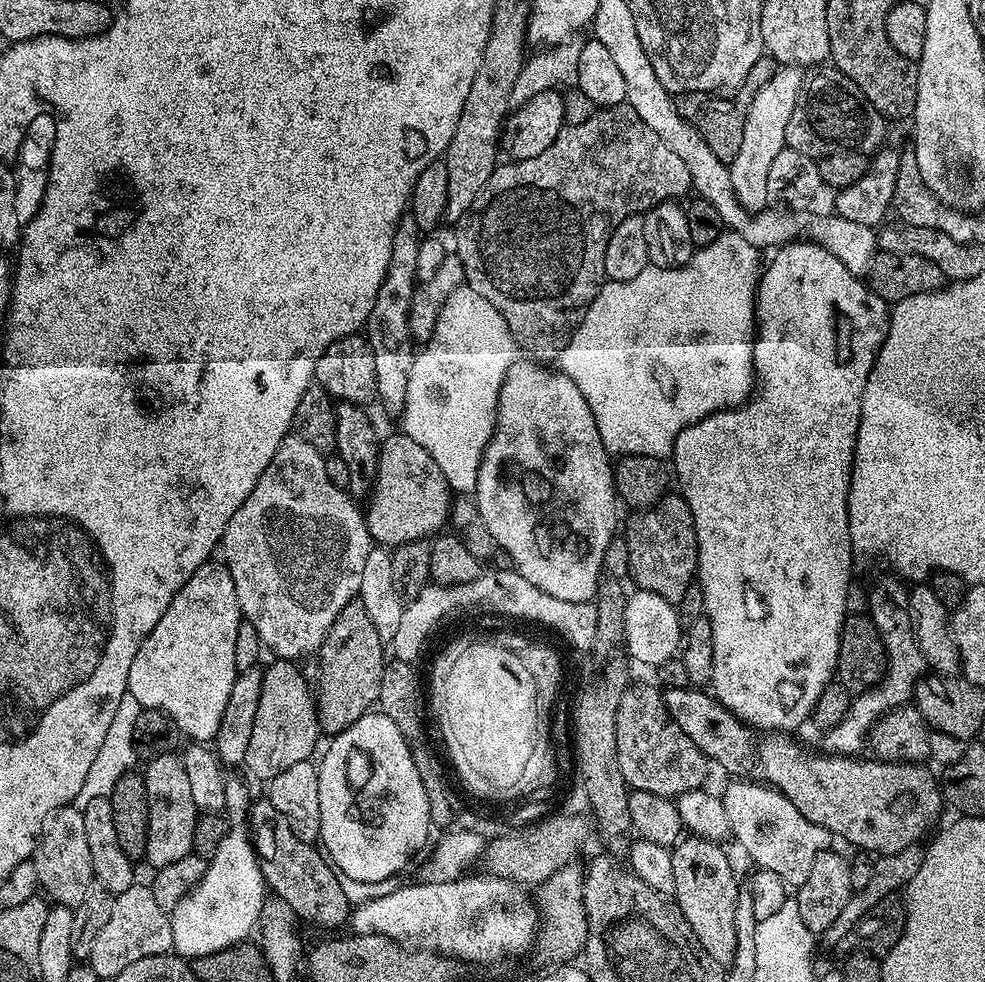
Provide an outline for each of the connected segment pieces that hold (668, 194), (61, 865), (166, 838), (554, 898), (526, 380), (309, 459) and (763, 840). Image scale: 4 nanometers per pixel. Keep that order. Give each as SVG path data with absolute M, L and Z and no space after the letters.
M627 102L615 104L609 108L600 108L593 116L586 118L586 122L565 123L558 138L554 138L553 144L547 150L542 150L542 154L538 154L538 158L526 158L507 163L501 163L494 169L490 182L486 182L486 186L482 186L482 194L478 194L478 198L474 198L470 210L466 210L464 217L455 225L456 248L454 248L454 252L459 256L464 267L464 279L467 287L478 290L478 294L482 294L482 298L486 298L486 302L490 302L490 306L494 306L494 310L498 310L498 314L502 314L517 345L523 351L524 348L528 351L525 353L552 352L552 354L559 354L576 333L576 327L580 325L586 310L590 310L598 290L604 285L606 242L610 238L614 226L618 226L618 222L622 222L622 218L643 214L649 208L653 208L655 204L663 204L665 201L679 201L681 199L679 196L684 196L687 192L691 193L693 186L690 170L686 170L686 162L682 162L682 158L678 158L678 154L674 154L674 150L670 150L670 146L666 146L666 142L662 142L662 138L658 138L658 134L654 134L654 130L650 130L650 126L646 126L646 122L642 122L642 118L638 118L636 111Z
M79 807L59 808L44 819L40 838L36 841L36 850L30 859L34 870L38 870L40 888L57 905L75 910L82 898L86 898L86 890L90 890L94 882L90 846L86 843L86 826L82 823L82 811Z
M167 752L147 761L143 767L142 775L150 802L150 830L144 854L147 863L152 863L153 869L159 870L170 866L170 862L178 862L178 858L193 855L192 843L198 809L194 794L190 794L190 777L179 755Z
M576 862L565 865L534 892L534 903L538 909L538 931L534 939L534 953L548 966L560 966L581 955L588 933L586 910L584 909L584 873Z
M517 359L516 363L510 366L510 370L502 382L496 411L496 428L492 432L484 455L480 458L474 499L478 510L482 510L482 519L485 520L490 534L494 534L497 549L510 557L512 568L520 572L522 578L526 578L526 582L534 582L534 586L538 586L538 590L546 590L546 594L550 594L554 598L562 598L566 602L589 602L593 599L602 575L606 546L610 546L613 536L618 532L618 524L616 528L618 497L614 464L610 459L610 453L604 449L604 443L598 434L598 422L594 422L594 414L590 410L582 390L578 390L576 383L565 372L559 371L555 367L552 367L553 369L543 368L542 365L535 364L532 360L535 359Z
M299 434L288 435L254 490L250 490L250 498L234 510L234 518L224 531L222 560L230 570L230 578L234 578L240 615L258 630L261 645L281 660L295 661L300 658L296 656L319 649L330 626L334 626L334 618L359 597L366 554L374 546L365 513L356 509L357 501L345 489L326 478L324 461L322 453Z
M744 778L733 779L736 781L722 791L731 839L740 843L741 850L753 860L756 868L774 870L789 886L807 885L810 870L814 870L814 858L829 847L828 829L807 820L798 806L775 788L763 782L740 779Z

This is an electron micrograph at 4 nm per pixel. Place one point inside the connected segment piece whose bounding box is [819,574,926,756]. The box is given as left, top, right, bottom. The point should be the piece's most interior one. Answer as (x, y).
(904, 666)

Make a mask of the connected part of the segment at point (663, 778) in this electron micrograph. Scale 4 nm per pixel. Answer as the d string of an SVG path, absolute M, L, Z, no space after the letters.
M632 682L622 694L615 718L615 753L629 789L675 798L706 784L710 761L670 718L663 693L656 688Z

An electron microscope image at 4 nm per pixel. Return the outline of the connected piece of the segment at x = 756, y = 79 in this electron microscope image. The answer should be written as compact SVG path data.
M767 54L760 56L758 62L750 66L750 74L746 74L746 78L735 93L736 104L740 108L731 108L728 104L715 104L712 101L715 99L703 92L682 92L675 97L678 114L686 122L693 124L698 134L702 134L702 138L706 138L706 146L710 146L710 150L714 150L714 154L718 154L720 160L730 162L742 147L742 130L750 102L754 94L758 94L758 90L762 90L762 86L766 86L770 78L774 78L777 67L776 59Z

